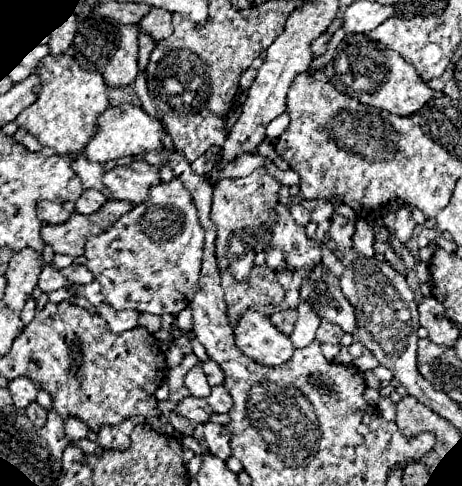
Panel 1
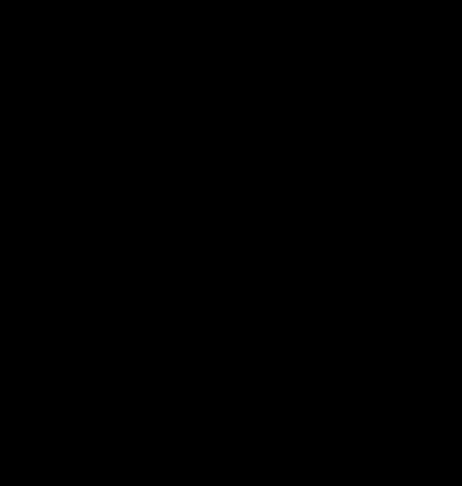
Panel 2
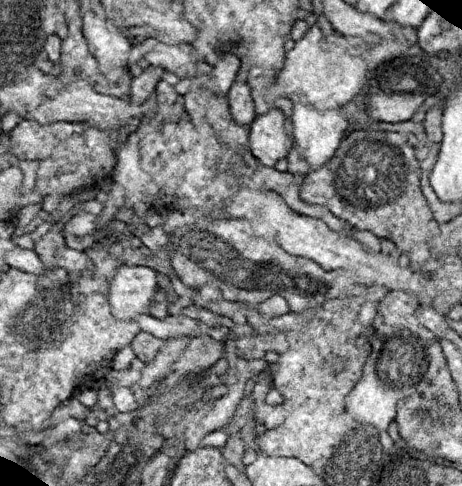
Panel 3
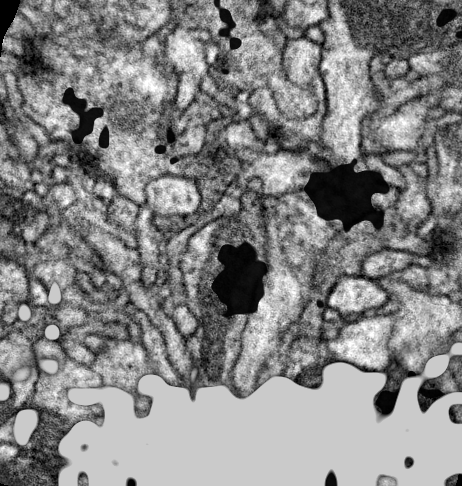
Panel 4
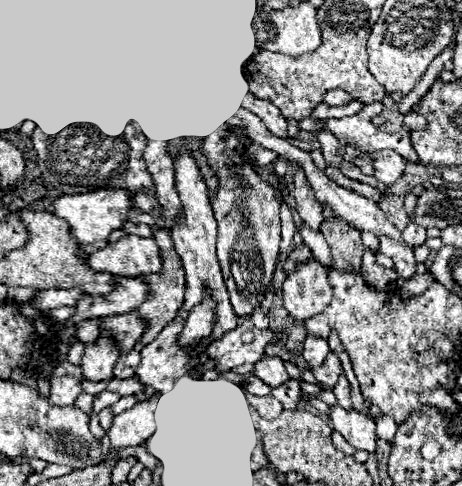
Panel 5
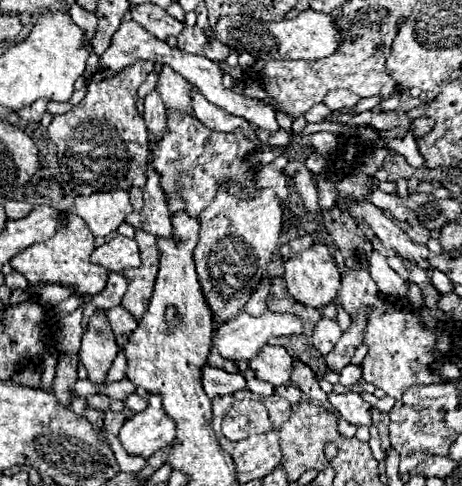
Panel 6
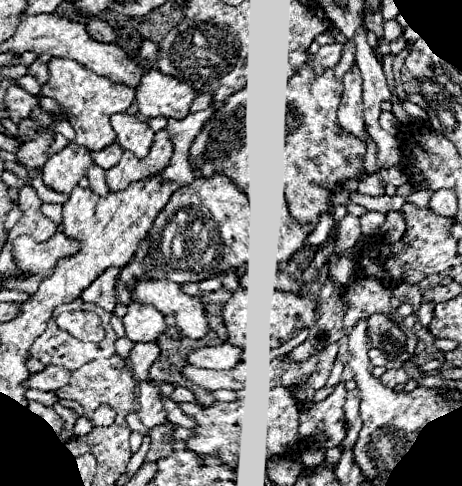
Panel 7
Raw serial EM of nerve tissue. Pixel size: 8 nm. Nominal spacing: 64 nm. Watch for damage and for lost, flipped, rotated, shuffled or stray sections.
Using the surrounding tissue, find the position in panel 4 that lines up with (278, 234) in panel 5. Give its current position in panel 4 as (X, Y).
(186, 247)

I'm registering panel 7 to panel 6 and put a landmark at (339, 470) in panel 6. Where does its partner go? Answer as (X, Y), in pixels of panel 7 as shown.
(95, 434)

